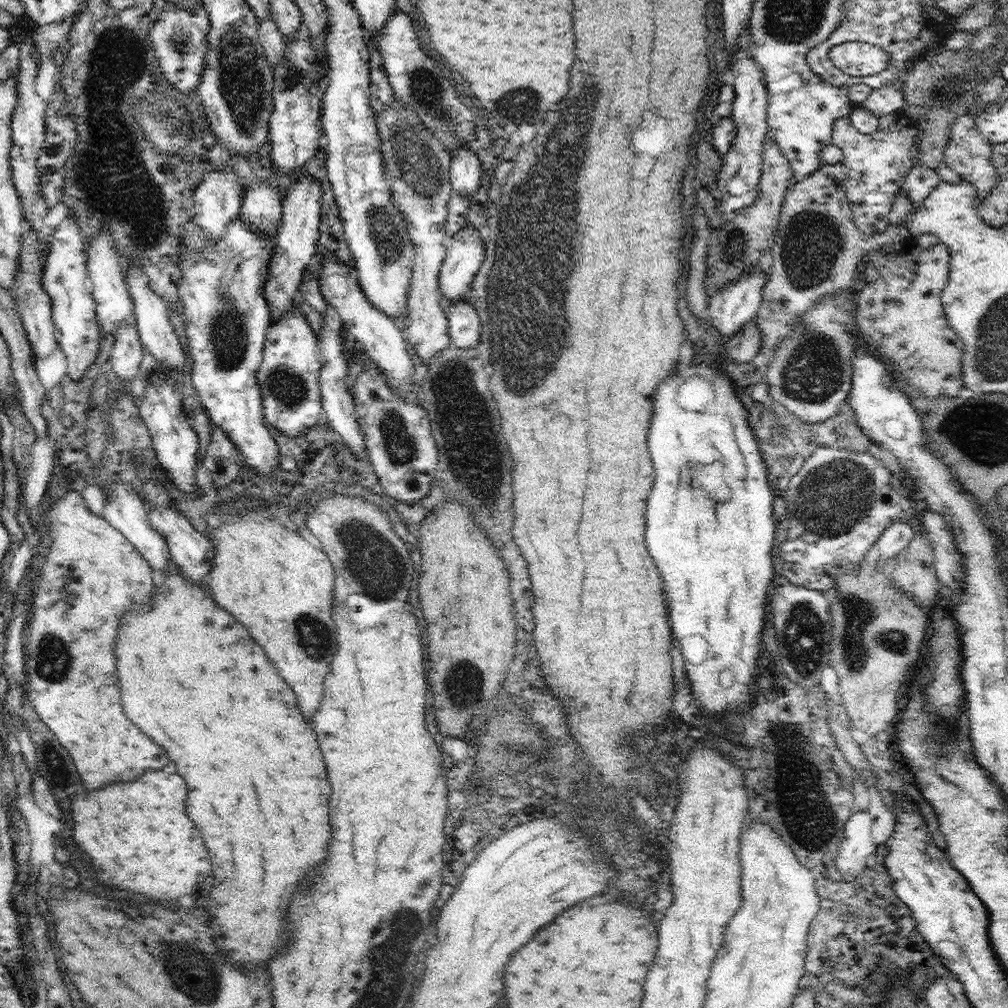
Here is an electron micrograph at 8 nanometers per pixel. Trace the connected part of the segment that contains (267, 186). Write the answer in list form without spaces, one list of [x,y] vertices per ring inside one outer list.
[[[254,180],[246,190],[239,216],[254,232],[264,232],[264,236],[276,242],[276,228],[282,216],[280,192],[268,180]]]

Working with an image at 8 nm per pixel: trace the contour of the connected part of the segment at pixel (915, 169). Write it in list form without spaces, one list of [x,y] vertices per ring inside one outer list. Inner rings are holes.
[[[919,156],[913,157],[913,166],[909,169],[909,176],[901,187],[908,194],[914,209],[940,184],[940,175],[935,169],[920,166]]]

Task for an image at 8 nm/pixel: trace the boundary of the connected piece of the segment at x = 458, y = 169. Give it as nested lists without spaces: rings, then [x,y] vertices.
[[[460,148],[452,150],[450,163],[450,182],[453,190],[458,194],[472,199],[480,186],[480,176],[482,176],[482,164],[477,152],[471,148]]]

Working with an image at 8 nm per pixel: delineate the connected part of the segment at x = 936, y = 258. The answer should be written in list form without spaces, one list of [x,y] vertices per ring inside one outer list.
[[[902,239],[870,251],[865,261],[878,269],[878,280],[867,284],[856,293],[856,323],[865,346],[873,348],[890,366],[897,366],[904,379],[920,389],[927,397],[956,397],[964,387],[961,378],[961,358],[964,343],[949,328],[941,305],[941,292],[950,276],[950,252],[939,242],[932,248],[922,249],[916,240]]]

